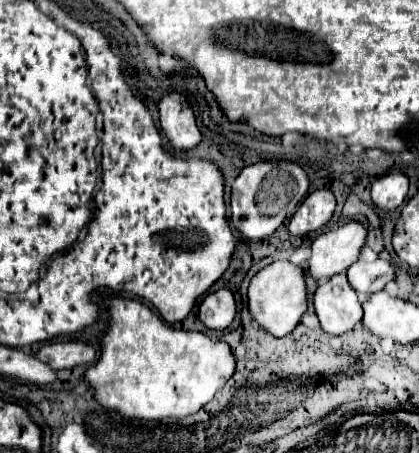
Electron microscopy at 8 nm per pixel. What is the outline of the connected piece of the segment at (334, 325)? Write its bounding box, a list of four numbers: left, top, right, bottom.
[314,273,362,335]

